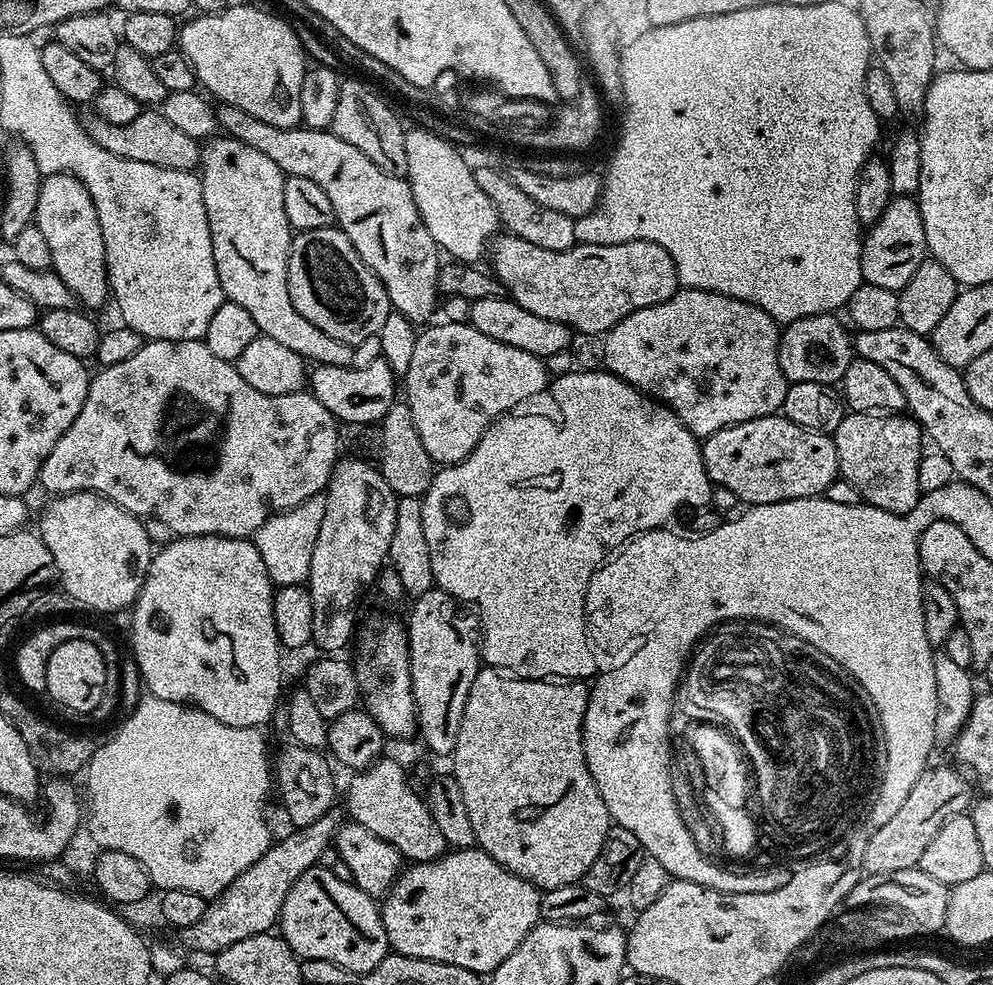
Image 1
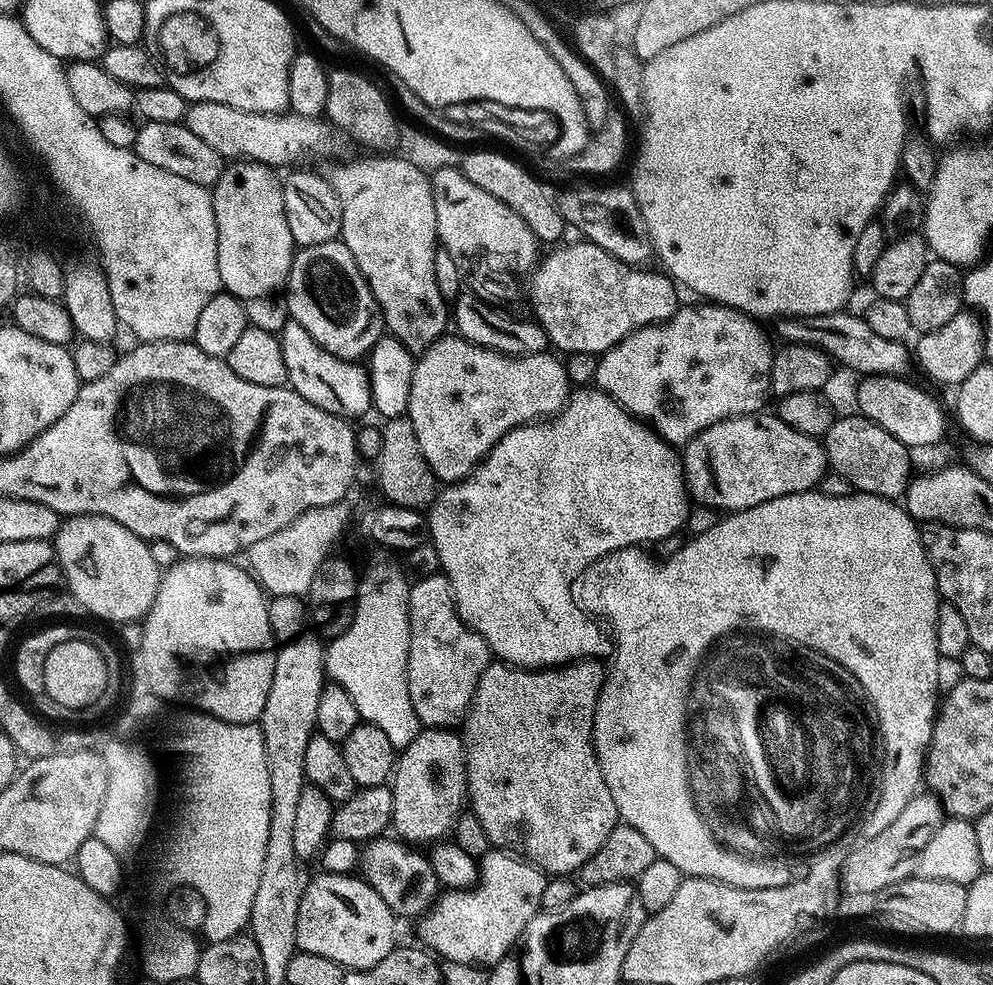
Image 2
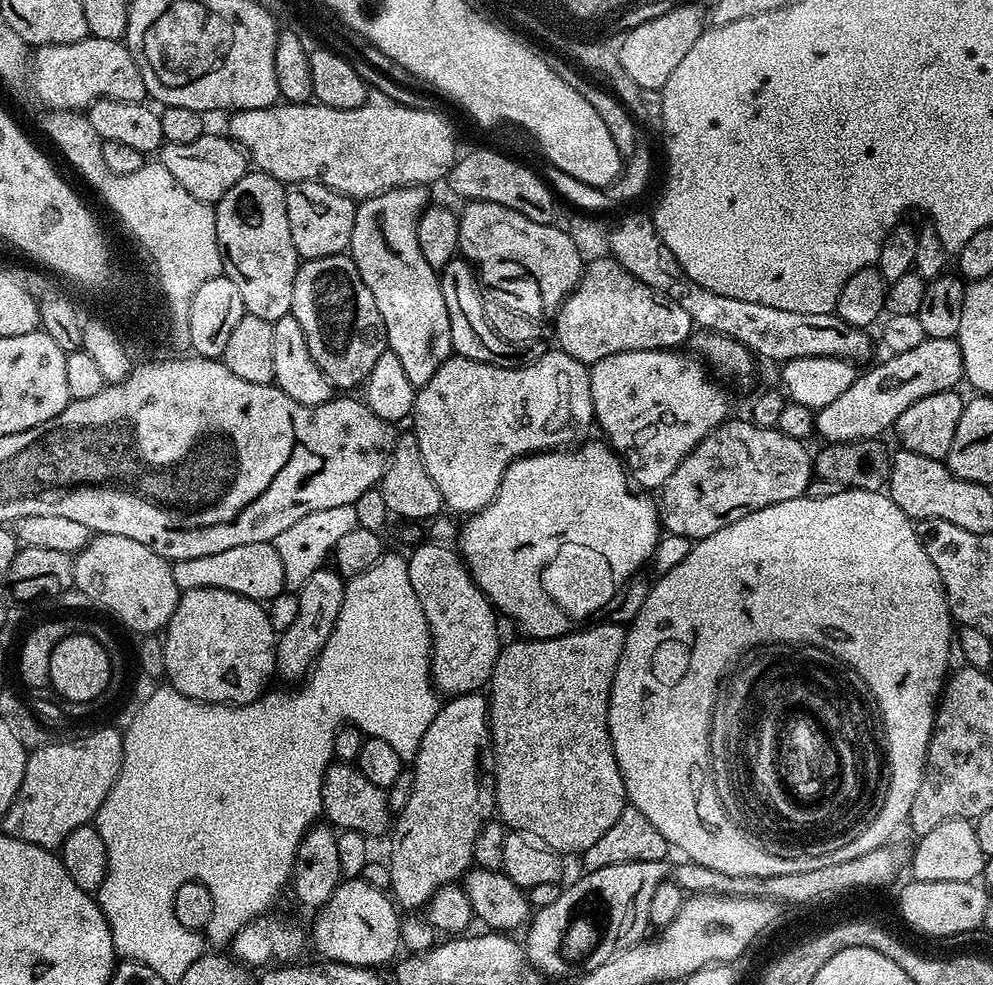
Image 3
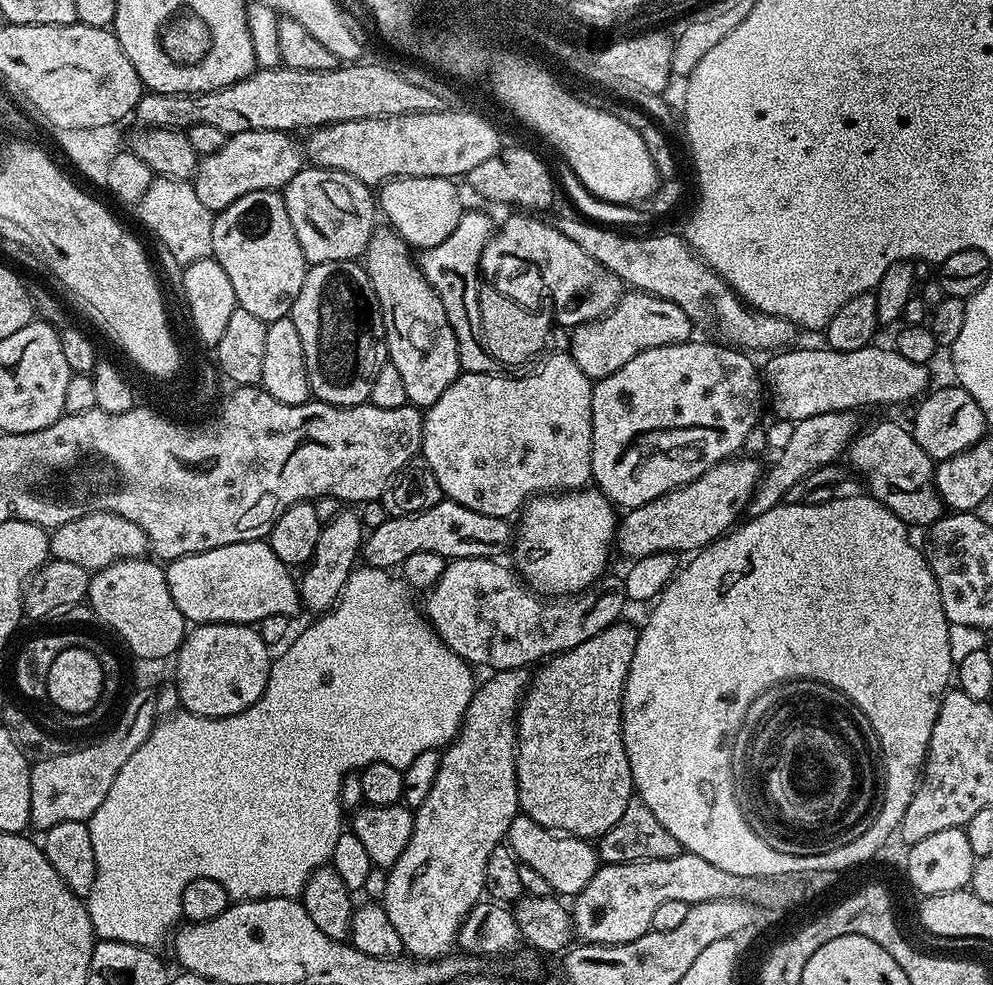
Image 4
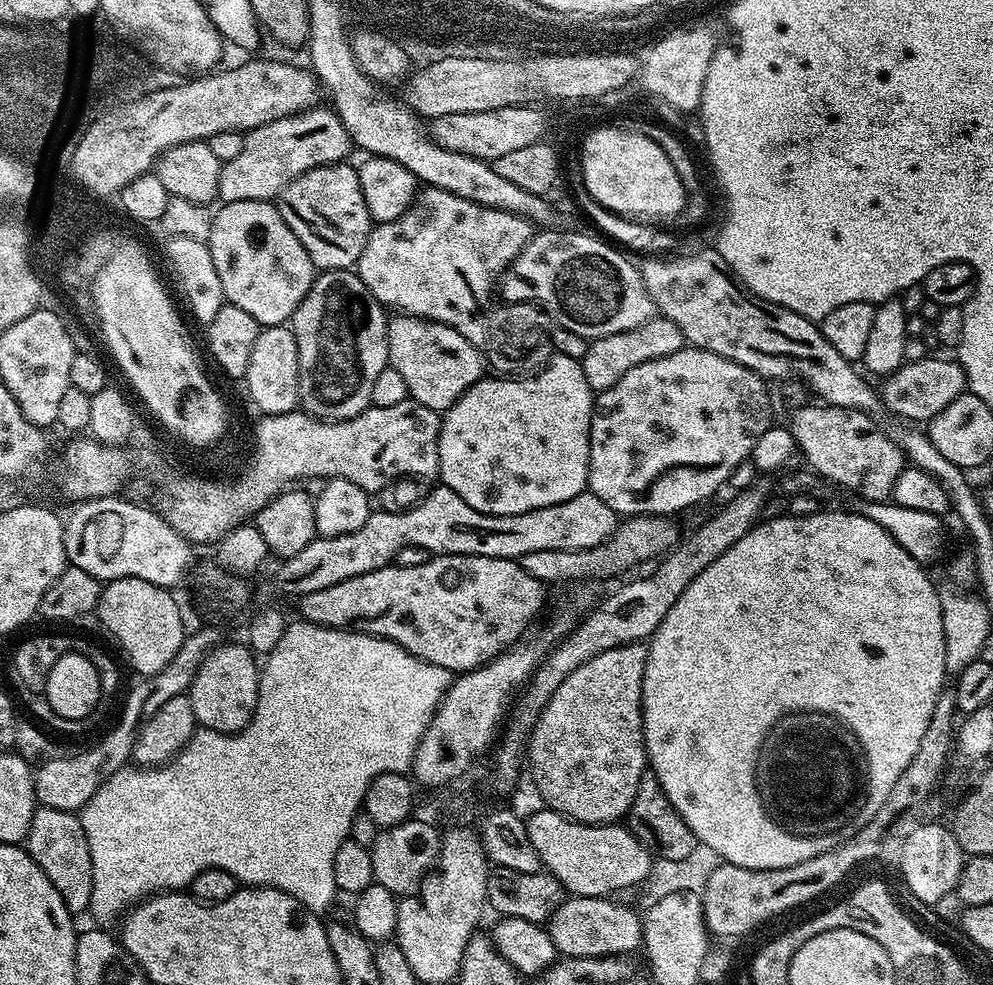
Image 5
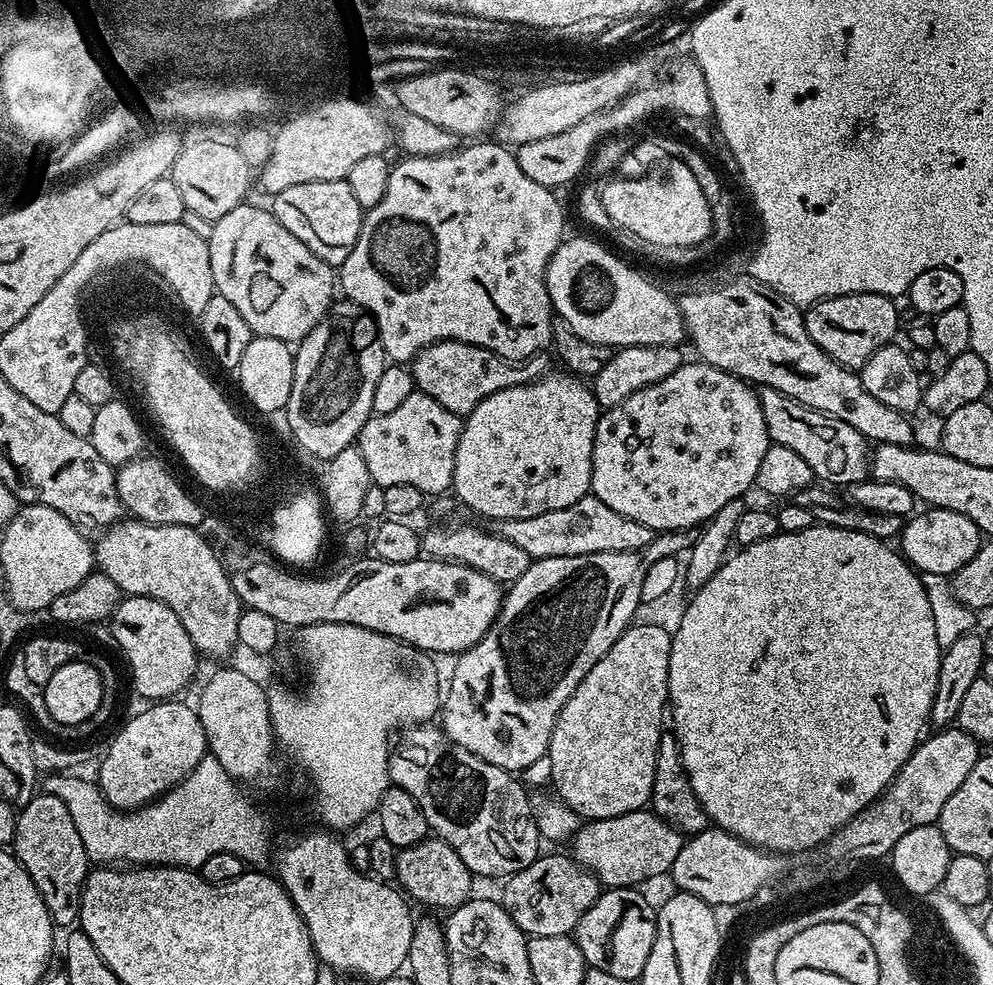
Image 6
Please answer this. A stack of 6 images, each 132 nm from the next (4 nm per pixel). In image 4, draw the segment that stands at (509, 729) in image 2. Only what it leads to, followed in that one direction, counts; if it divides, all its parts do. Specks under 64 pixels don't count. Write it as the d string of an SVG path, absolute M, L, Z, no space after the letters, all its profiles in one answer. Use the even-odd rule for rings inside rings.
M617 622L610 625L602 634L594 634L582 646L574 646L570 650L551 657L547 662L539 665L540 673L531 677L528 691L524 699L520 701L520 710L516 718L516 785L518 786L518 802L520 812L525 816L534 818L543 828L551 828L570 836L582 836L585 838L599 838L612 829L614 822L622 818L626 806L634 798L632 787L632 775L630 774L630 762L626 754L626 746L622 742L622 698L626 686L626 674L630 670L630 662L634 658L634 646L638 646L639 631L625 622Z

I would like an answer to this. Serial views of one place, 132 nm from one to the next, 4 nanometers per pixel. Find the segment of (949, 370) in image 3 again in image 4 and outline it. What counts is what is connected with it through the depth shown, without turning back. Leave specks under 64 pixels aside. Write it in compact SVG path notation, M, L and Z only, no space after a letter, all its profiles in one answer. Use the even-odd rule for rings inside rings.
M827 412L814 414L814 418L795 421L794 435L790 437L786 446L778 449L775 453L776 461L769 468L767 465L766 471L756 484L756 489L752 492L752 500L746 509L747 515L753 517L766 514L766 510L775 508L783 501L786 490L790 490L794 482L802 482L806 474L814 474L814 470L822 466L837 463L836 456L841 457L857 435L856 418L858 418L856 412Z

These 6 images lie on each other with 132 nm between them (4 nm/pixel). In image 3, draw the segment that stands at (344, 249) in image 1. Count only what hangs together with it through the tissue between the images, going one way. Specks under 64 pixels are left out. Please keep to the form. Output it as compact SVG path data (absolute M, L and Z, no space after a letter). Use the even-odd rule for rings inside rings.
M341 254L303 261L297 267L294 278L294 298L290 315L296 319L298 326L302 326L310 358L318 362L318 370L326 374L333 389L359 389L368 379L370 370L374 370L374 362L378 362L382 353L389 351L386 326L382 322L382 314L378 314L378 302L374 302L374 294L370 294L366 282L362 282L362 274L351 255Z

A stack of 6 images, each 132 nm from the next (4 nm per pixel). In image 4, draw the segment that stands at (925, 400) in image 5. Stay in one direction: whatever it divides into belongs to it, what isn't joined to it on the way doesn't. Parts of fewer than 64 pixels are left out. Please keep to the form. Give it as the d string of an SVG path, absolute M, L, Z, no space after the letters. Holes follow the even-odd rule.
M827 346L821 348L796 348L777 351L769 355L762 364L762 383L766 389L770 408L773 408L775 419L798 421L814 418L814 414L827 412L856 412L870 404L904 404L907 400L916 402L929 391L928 364L910 362L895 347L876 348L869 346L862 350L839 352Z

